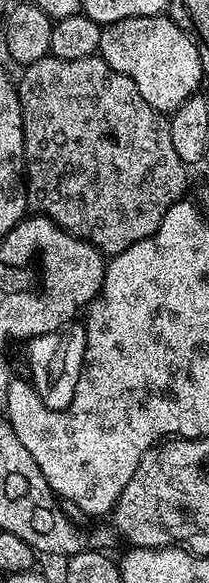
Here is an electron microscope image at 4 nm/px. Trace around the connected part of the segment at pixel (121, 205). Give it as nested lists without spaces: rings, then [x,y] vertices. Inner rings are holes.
[[[50,55],[24,66],[22,73],[25,74],[22,75],[21,81],[16,82],[16,87],[23,119],[25,199],[28,208],[34,214],[51,218],[63,231],[90,241],[103,255],[122,253],[127,251],[127,247],[151,236],[159,227],[159,223],[163,223],[163,215],[167,215],[169,208],[186,196],[187,166],[181,162],[179,155],[175,155],[175,146],[171,144],[168,116],[159,112],[155,107],[151,107],[151,103],[147,103],[147,99],[143,99],[143,95],[139,95],[139,87],[135,87],[135,83],[131,83],[131,79],[127,79],[127,75],[111,68],[100,55],[70,61]]]

